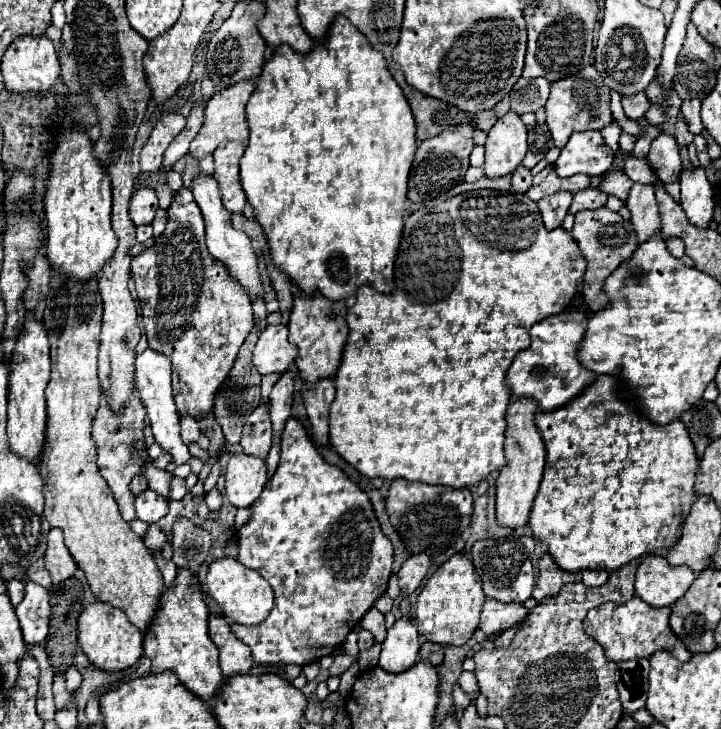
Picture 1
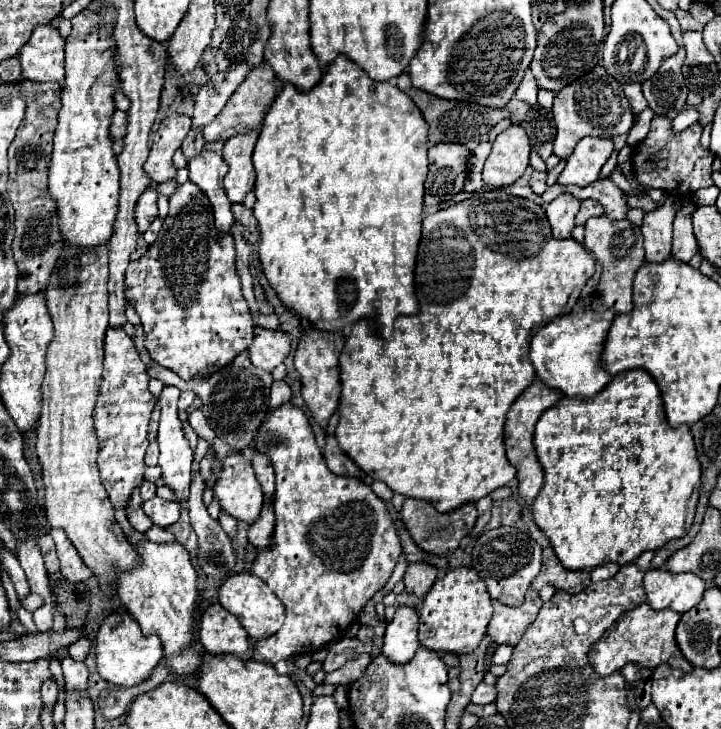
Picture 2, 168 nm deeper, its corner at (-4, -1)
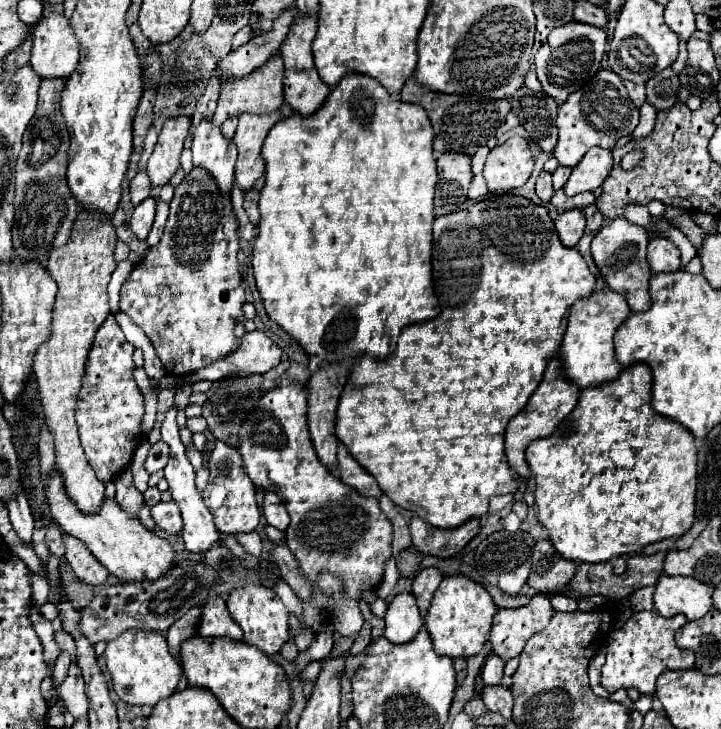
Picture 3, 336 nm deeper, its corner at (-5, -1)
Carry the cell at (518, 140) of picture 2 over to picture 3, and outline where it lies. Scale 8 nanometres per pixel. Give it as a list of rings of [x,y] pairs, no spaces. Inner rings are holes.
[[[512,136],[502,146],[490,150],[482,174],[492,194],[506,194],[524,186],[532,170],[534,156],[526,138]]]

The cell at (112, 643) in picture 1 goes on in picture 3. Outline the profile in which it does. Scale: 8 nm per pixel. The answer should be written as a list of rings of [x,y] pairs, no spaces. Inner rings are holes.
[[[128,630],[116,640],[108,642],[104,656],[108,662],[108,670],[112,674],[112,688],[126,704],[156,706],[160,700],[172,696],[178,690],[182,666],[170,654],[166,638],[160,632]]]

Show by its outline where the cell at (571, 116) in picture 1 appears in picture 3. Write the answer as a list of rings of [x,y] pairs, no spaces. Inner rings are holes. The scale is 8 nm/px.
[[[602,70],[594,80],[594,88],[582,88],[570,94],[570,98],[564,104],[560,104],[556,126],[560,136],[554,148],[554,156],[562,166],[574,168],[590,148],[600,146],[612,150],[620,138],[632,134],[638,126],[638,108],[628,98],[628,92],[620,76]]]

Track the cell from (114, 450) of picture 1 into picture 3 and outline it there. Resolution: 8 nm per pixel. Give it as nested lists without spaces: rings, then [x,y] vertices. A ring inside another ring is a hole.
[[[110,314],[94,336],[76,402],[76,422],[80,428],[82,448],[90,466],[102,482],[112,480],[118,472],[122,472],[130,464],[134,450],[142,442],[144,398],[132,378],[132,352],[134,346],[124,338],[120,326]]]

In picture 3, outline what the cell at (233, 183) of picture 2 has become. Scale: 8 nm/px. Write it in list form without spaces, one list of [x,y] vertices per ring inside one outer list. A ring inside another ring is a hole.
[[[282,112],[272,114],[244,114],[240,116],[238,130],[234,134],[234,142],[238,146],[238,162],[236,162],[236,182],[246,192],[254,186],[254,182],[264,176],[266,164],[262,160],[262,144],[270,128],[284,118]]]

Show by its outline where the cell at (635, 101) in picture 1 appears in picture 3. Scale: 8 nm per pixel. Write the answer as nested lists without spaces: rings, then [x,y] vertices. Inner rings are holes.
[[[624,82],[624,86],[628,88],[628,96],[630,96],[630,100],[640,108],[640,106],[646,102],[646,90],[644,90],[644,84]]]

